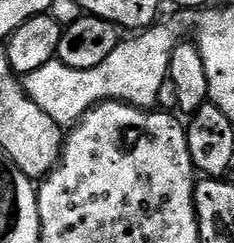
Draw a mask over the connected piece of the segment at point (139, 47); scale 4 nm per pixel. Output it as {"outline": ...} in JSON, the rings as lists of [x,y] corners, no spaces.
{"outline":[[[176,19],[162,23],[133,34],[136,35],[133,39],[125,38],[118,49],[94,69],[70,69],[70,65],[52,59],[23,76],[24,92],[36,102],[38,109],[48,111],[61,129],[75,127],[81,117],[99,103],[132,103],[145,109],[155,108],[160,102],[162,85],[169,82],[172,54],[184,31]]]}

